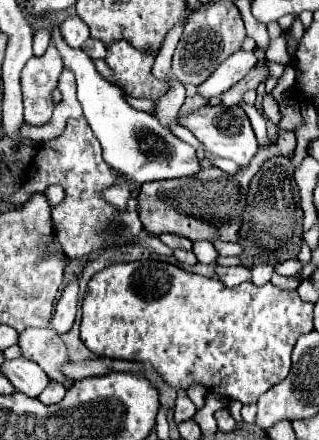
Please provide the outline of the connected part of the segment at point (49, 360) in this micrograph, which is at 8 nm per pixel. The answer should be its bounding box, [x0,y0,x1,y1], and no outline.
[19,327,75,389]

